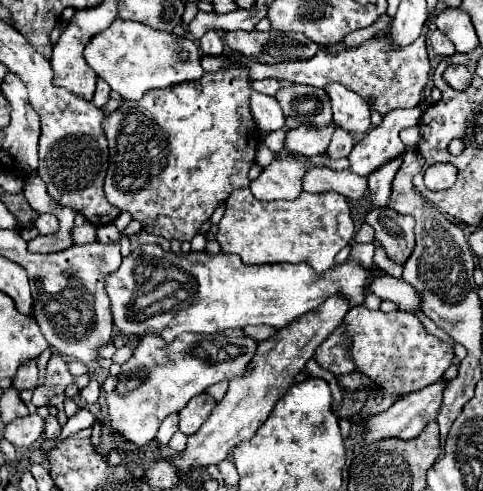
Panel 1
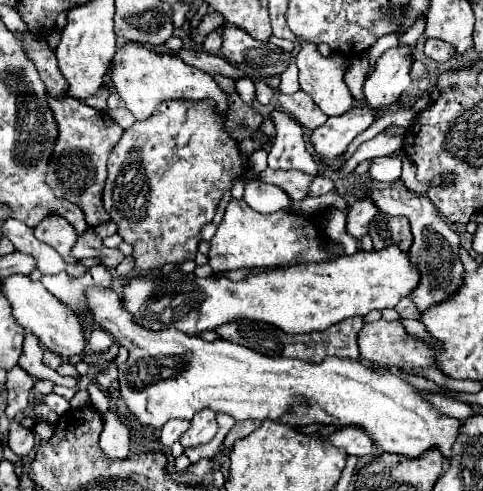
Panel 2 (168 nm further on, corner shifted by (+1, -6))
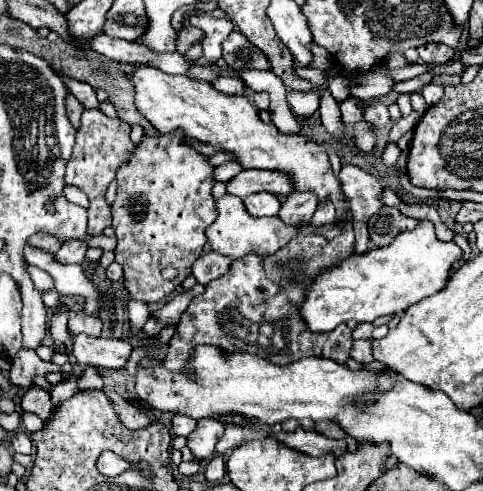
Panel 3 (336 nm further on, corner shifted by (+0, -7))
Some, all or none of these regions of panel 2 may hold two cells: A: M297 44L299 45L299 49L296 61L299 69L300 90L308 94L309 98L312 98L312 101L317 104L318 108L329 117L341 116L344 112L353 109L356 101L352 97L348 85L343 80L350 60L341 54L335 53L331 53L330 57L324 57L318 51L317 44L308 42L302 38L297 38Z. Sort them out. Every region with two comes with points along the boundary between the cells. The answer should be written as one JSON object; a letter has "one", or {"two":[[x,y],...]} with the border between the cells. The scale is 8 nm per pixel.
{"A":"one"}

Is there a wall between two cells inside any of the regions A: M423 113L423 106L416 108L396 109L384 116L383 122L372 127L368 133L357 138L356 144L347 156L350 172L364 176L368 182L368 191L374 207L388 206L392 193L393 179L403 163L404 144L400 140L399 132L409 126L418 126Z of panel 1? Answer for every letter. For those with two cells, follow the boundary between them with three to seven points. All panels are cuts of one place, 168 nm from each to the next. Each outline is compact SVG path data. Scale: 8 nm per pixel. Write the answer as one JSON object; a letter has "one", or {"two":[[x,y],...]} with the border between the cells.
{"A":{"two":[[403,154],[400,153],[392,157],[365,176]]}}

